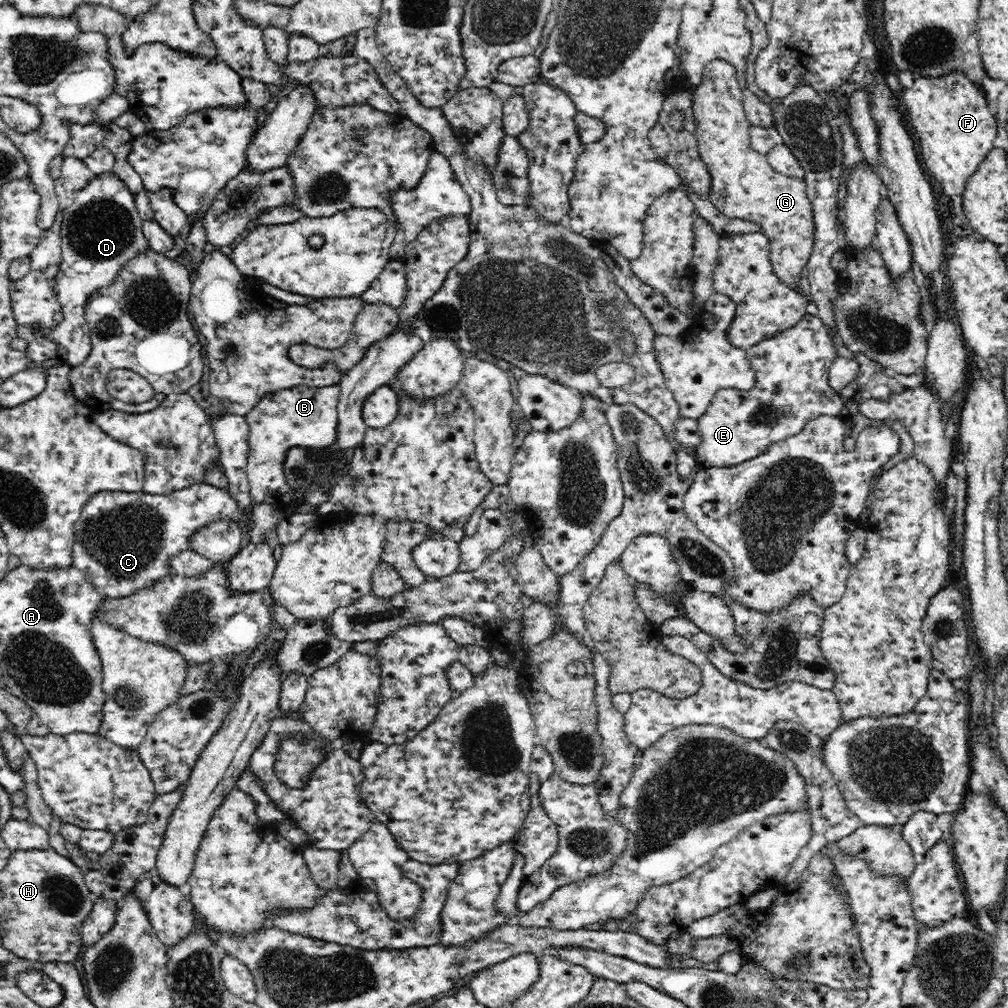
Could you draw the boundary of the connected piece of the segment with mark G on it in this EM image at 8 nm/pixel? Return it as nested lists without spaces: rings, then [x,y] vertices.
[[[714,59],[705,66],[705,71],[694,99],[694,112],[697,123],[697,139],[702,160],[708,165],[713,176],[711,204],[728,218],[754,220],[762,227],[761,232],[769,240],[769,258],[773,273],[798,295],[804,296],[807,304],[813,297],[806,282],[810,270],[810,260],[818,238],[818,228],[814,219],[814,204],[808,197],[805,179],[795,179],[774,170],[767,157],[751,146],[751,124],[742,107],[742,89],[735,66],[724,59]]]

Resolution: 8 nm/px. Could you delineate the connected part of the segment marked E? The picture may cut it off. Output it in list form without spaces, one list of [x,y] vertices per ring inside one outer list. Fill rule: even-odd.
[[[806,313],[786,332],[774,339],[764,340],[762,344],[745,349],[751,367],[755,370],[757,383],[749,391],[741,392],[735,388],[721,388],[712,396],[704,414],[697,418],[700,440],[694,454],[700,469],[730,468],[752,460],[769,451],[770,445],[798,434],[806,422],[818,416],[840,416],[846,402],[840,391],[830,384],[830,371],[841,356],[836,332],[821,316]]]

